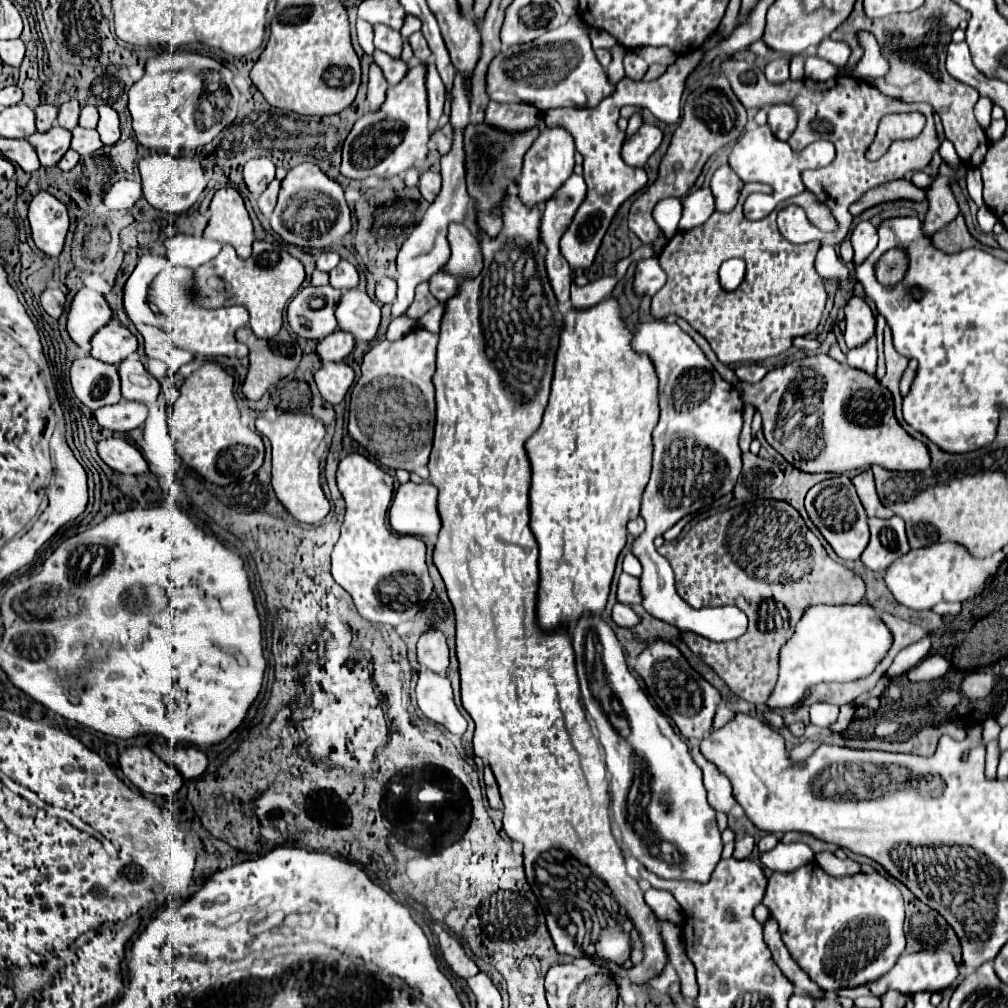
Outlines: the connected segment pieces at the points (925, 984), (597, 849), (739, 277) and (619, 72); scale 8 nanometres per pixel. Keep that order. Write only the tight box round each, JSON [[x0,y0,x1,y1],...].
[[869,950,959,996],[429,180,667,982],[719,258,745,290],[607,46,625,84]]

